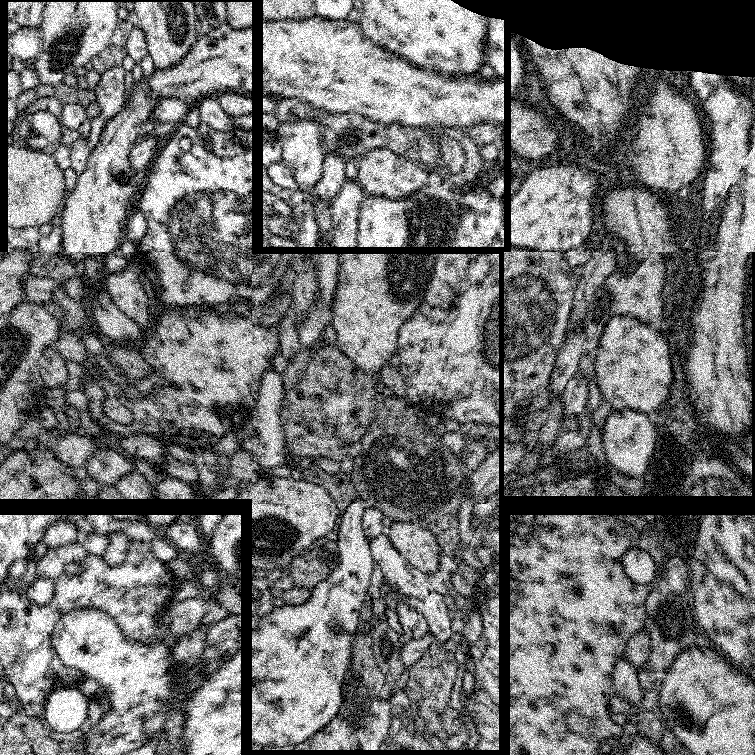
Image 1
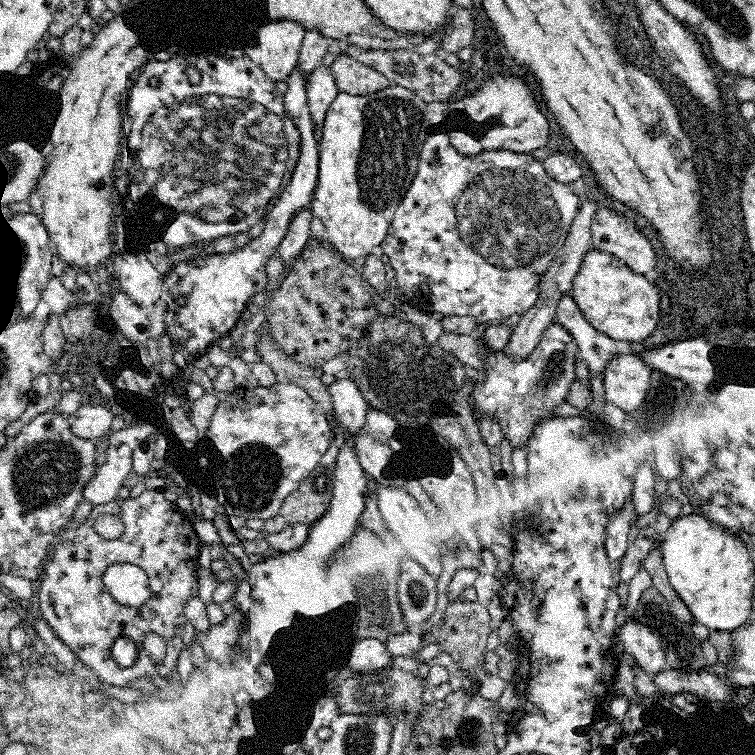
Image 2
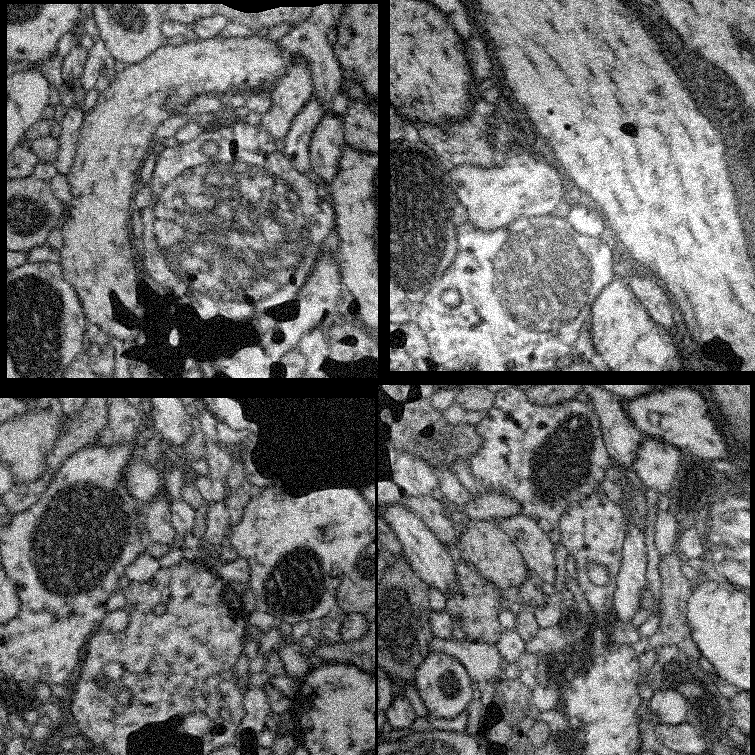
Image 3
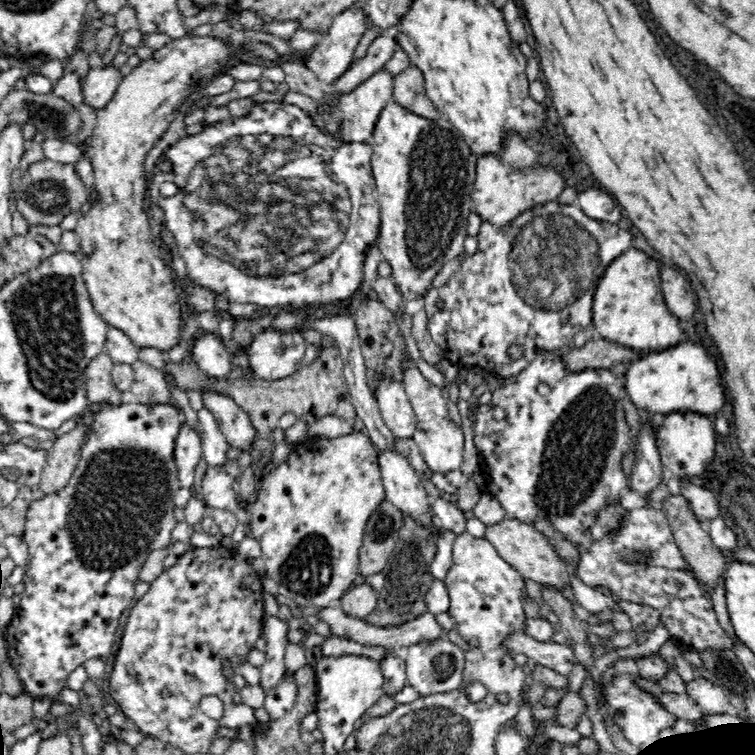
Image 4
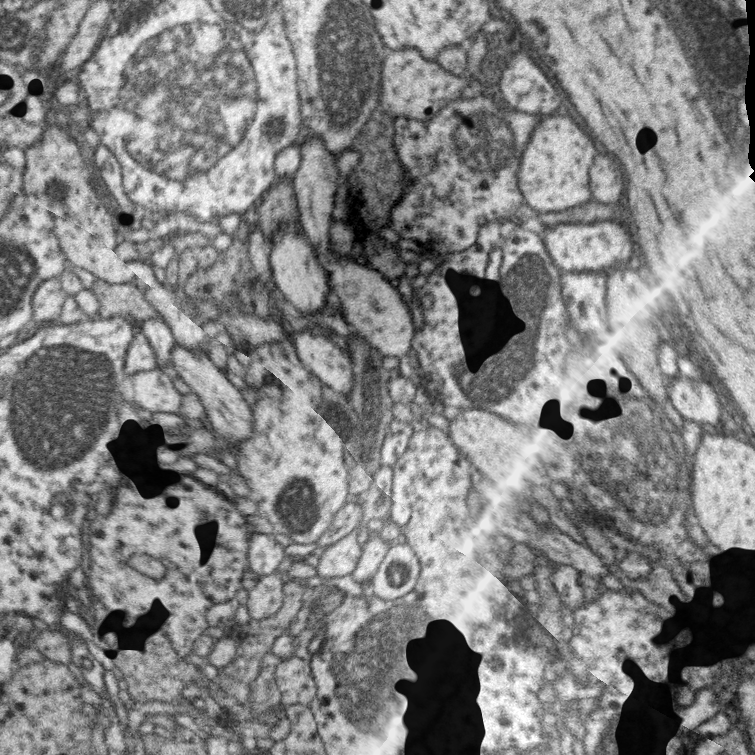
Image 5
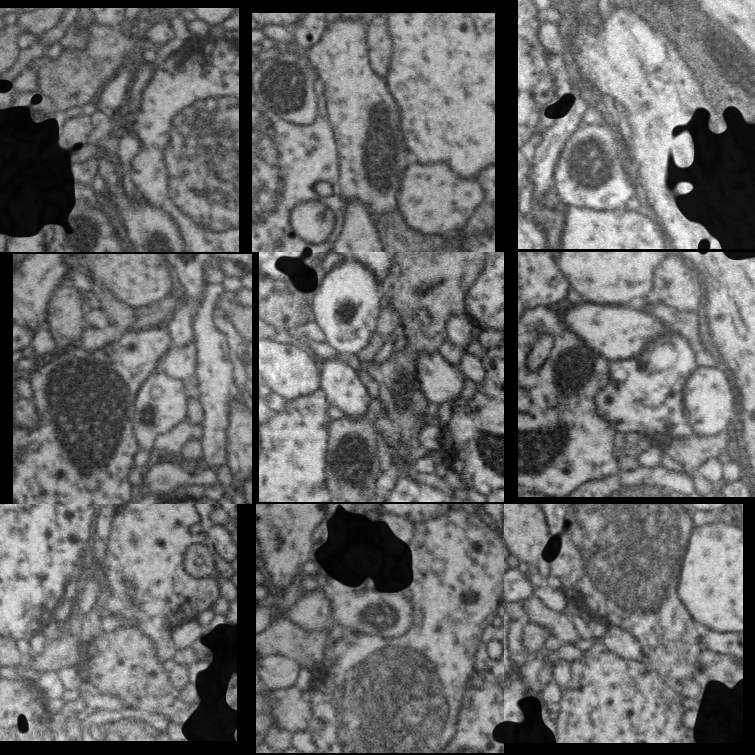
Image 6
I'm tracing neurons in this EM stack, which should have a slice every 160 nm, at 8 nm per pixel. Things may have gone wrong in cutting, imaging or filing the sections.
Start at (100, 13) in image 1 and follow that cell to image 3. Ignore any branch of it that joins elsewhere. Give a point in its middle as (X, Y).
(27, 92)

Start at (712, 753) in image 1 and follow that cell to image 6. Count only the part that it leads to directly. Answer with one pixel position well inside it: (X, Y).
(722, 582)

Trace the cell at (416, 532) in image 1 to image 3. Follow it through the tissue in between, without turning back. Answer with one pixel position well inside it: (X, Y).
(494, 555)

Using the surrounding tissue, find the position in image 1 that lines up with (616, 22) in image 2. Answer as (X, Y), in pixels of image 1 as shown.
(672, 133)

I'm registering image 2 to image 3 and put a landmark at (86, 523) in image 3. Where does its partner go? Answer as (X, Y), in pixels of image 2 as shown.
(58, 454)

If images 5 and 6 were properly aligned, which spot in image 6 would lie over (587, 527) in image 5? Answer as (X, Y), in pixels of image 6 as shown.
(576, 608)

